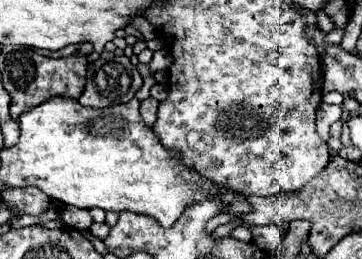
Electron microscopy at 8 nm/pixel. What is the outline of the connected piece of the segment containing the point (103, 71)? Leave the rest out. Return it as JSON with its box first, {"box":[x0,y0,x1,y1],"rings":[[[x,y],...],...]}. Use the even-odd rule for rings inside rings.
{"box":[80,55,142,107],"rings":[[[126,55],[112,59],[96,59],[88,65],[86,87],[80,95],[82,105],[110,107],[128,103],[142,87],[142,75]]]}

